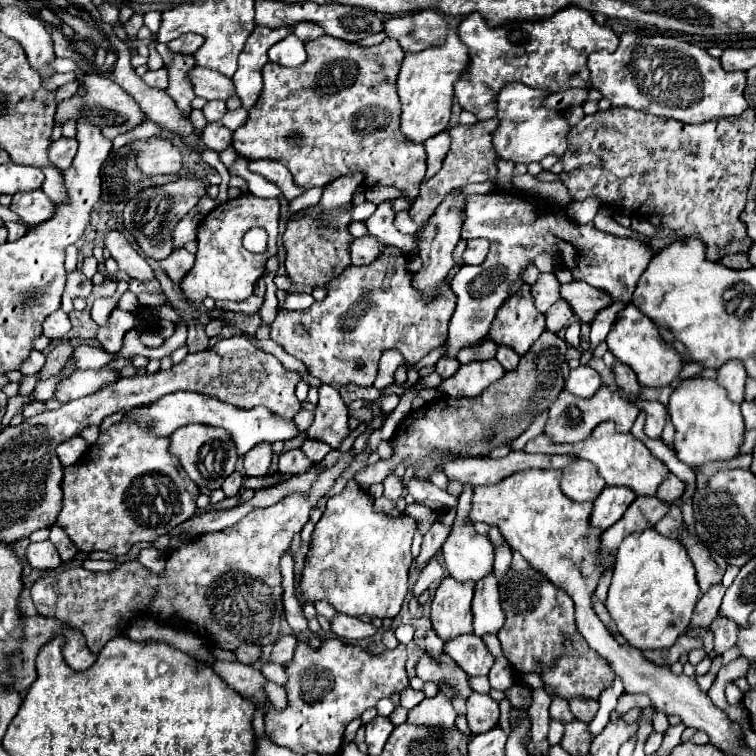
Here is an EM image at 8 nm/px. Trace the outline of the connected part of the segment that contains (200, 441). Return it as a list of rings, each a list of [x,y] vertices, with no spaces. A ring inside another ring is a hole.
[[[188,424],[188,426],[178,428],[172,434],[170,452],[174,456],[178,456],[186,474],[200,488],[210,488],[210,490],[216,490],[222,486],[226,476],[230,476],[234,472],[234,464],[238,460],[238,450],[236,450],[230,434],[224,428],[214,428],[214,426],[206,426],[206,424]]]

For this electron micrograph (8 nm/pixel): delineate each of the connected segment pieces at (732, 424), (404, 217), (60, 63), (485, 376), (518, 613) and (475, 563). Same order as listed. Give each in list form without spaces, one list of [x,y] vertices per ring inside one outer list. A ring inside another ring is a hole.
[[[706,378],[680,380],[674,394],[670,396],[668,412],[676,428],[674,450],[676,456],[688,466],[702,466],[708,462],[728,462],[740,456],[740,446],[744,440],[744,418],[740,406],[730,402],[726,392]]]
[[[400,211],[396,213],[394,225],[400,232],[413,235],[419,231],[422,231],[425,228],[426,223],[414,223],[408,212]]]
[[[55,58],[51,64],[52,68],[54,68],[54,71],[56,73],[67,73],[67,72],[75,72],[76,69],[78,70],[78,64],[70,59],[64,59],[64,58]]]
[[[494,358],[494,360],[484,360],[484,362],[470,362],[470,364],[462,364],[460,370],[446,378],[438,390],[446,392],[448,396],[454,398],[472,398],[472,396],[480,396],[482,390],[486,390],[492,382],[500,380],[504,376],[504,368],[502,364]]]
[[[518,552],[512,554],[512,566],[500,586],[506,628],[502,628],[498,638],[504,656],[518,674],[538,674],[542,684],[552,688],[552,692],[560,698],[572,700],[576,696],[584,696],[598,700],[600,692],[612,686],[616,674],[576,630],[572,598],[534,570]],[[566,638],[572,640],[570,650],[564,648]]]
[[[468,484],[463,485],[463,491],[458,497],[456,522],[452,526],[452,534],[448,536],[448,540],[442,546],[442,556],[444,556],[446,568],[448,568],[450,576],[456,578],[458,582],[468,582],[468,580],[478,582],[494,570],[494,546],[492,546],[492,542],[488,540],[488,536],[478,534],[474,530],[474,524],[466,522],[466,516],[471,510],[472,496],[473,488]]]

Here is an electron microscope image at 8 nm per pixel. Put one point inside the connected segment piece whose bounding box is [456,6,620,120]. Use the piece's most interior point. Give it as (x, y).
(551, 54)

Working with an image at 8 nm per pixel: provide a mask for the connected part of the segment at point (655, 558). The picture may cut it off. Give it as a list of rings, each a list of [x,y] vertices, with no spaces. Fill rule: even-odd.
[[[654,528],[626,536],[616,554],[606,608],[630,646],[638,650],[670,648],[686,632],[698,598],[694,564],[678,540],[662,536]]]

